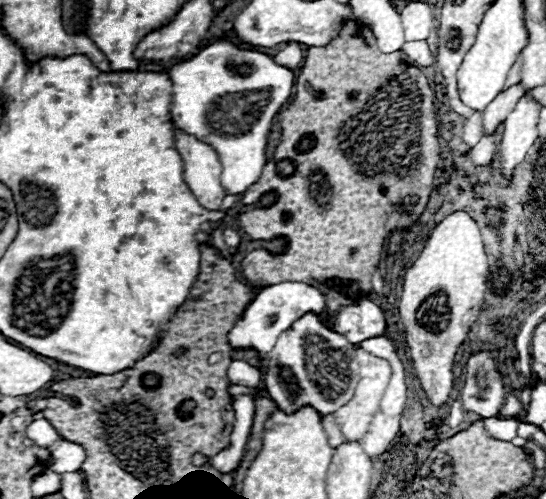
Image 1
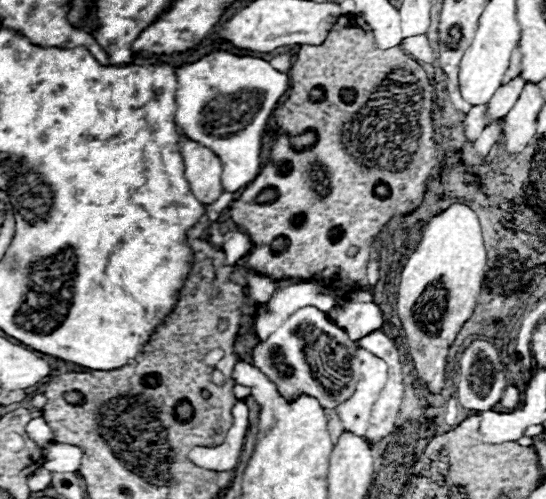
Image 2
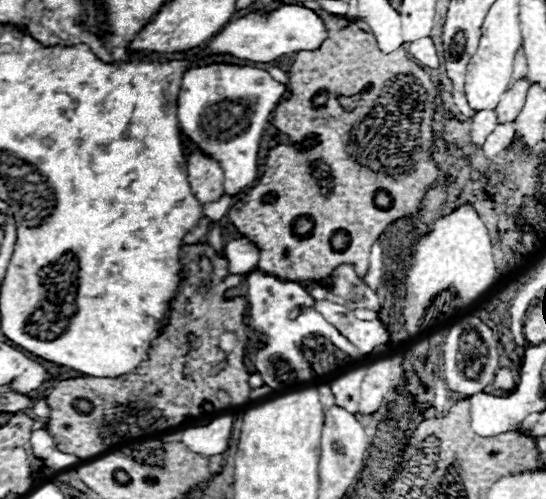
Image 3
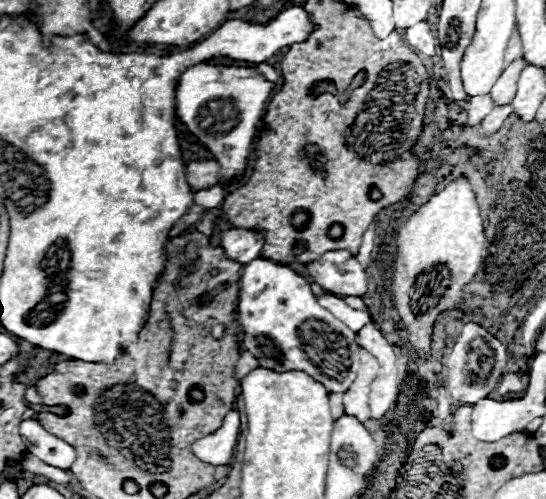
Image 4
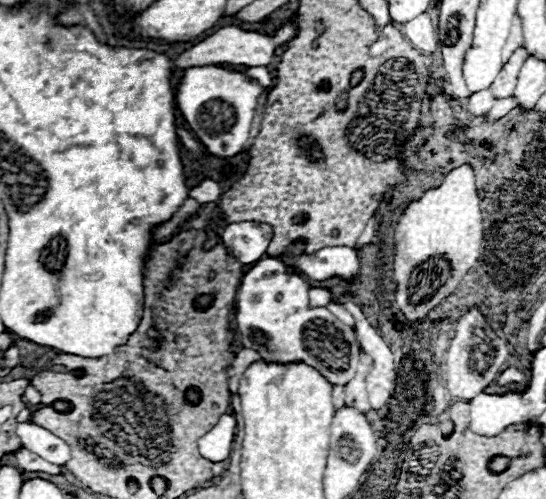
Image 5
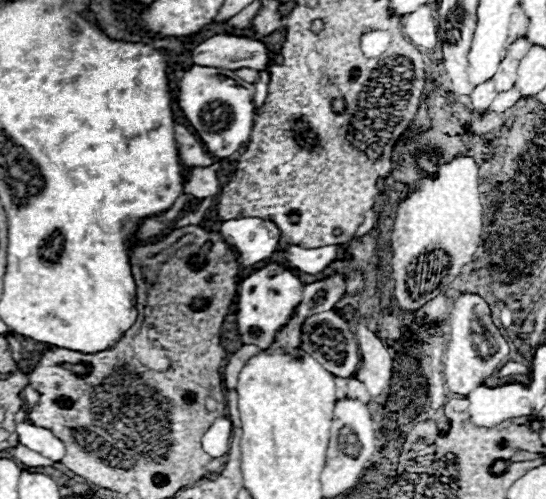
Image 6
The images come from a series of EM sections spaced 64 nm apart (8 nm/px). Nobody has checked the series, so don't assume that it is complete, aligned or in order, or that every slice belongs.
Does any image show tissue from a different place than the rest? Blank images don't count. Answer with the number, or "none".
none

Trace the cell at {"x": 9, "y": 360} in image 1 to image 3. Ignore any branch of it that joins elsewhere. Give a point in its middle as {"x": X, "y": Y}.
{"x": 2, "y": 365}

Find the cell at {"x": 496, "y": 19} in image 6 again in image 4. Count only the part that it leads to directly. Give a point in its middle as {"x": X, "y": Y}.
{"x": 483, "y": 62}

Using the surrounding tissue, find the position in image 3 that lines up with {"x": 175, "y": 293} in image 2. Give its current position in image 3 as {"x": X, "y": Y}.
{"x": 180, "y": 304}

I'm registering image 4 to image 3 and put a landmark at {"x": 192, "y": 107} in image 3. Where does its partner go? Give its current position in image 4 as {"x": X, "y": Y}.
{"x": 190, "y": 103}

